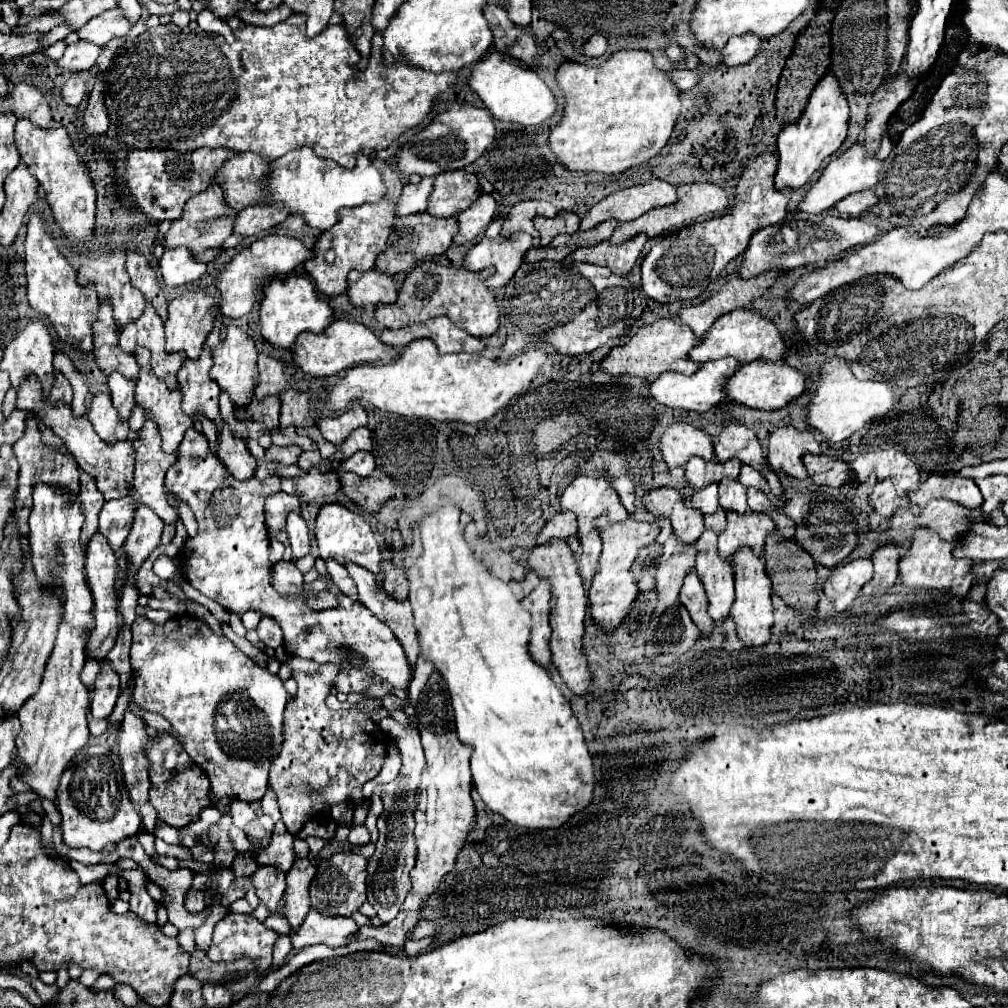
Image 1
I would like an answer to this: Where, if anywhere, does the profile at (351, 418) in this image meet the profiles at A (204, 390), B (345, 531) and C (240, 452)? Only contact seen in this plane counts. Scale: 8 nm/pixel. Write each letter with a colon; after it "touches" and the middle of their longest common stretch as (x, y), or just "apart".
A: apart
B: apart
C: apart

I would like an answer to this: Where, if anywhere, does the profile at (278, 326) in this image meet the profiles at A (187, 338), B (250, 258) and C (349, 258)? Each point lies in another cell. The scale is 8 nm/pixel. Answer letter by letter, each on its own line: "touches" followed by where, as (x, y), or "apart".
A: apart
B: touches (270, 281)
C: touches (315, 288)

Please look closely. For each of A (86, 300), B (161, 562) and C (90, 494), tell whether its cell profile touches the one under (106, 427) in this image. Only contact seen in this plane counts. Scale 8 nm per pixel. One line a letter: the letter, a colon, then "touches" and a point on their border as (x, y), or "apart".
A: apart
B: apart
C: apart

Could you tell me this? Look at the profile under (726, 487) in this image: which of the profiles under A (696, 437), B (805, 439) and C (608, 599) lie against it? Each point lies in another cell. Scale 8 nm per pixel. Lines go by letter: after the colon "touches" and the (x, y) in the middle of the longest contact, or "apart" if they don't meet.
A: apart
B: apart
C: apart

